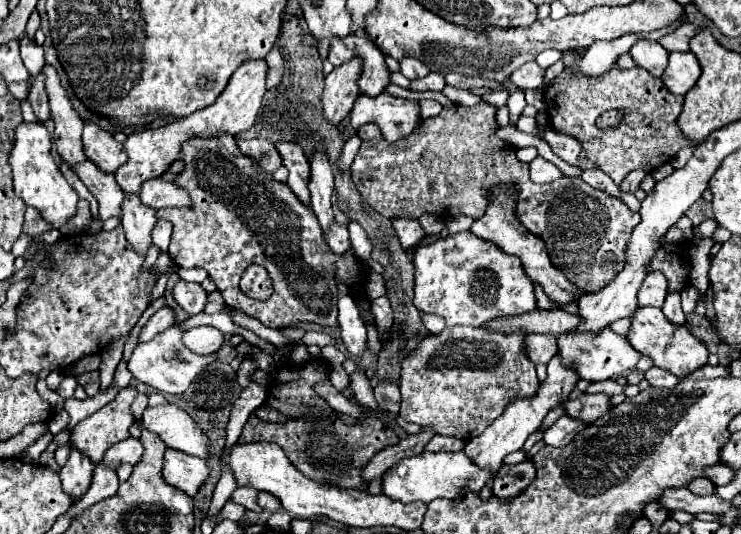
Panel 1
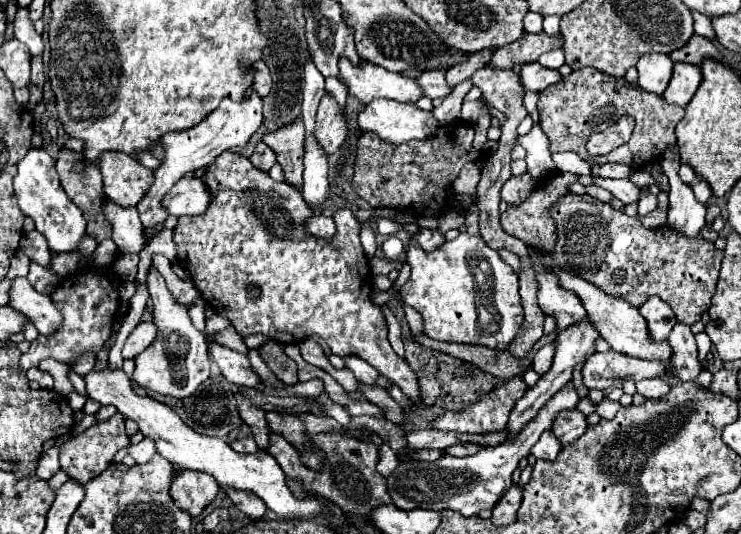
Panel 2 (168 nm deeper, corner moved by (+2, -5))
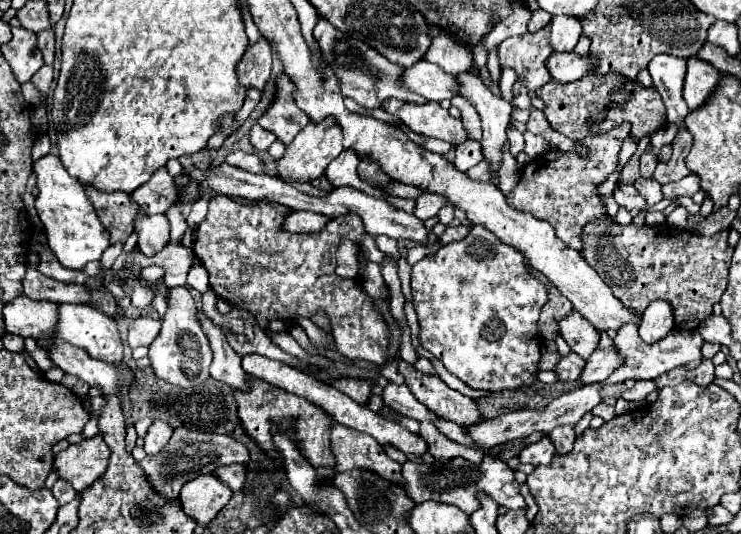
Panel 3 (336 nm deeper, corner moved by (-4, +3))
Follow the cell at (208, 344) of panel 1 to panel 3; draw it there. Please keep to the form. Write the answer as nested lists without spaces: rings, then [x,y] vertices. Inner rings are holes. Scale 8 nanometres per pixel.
[[[245,354],[243,356],[243,370],[249,376],[257,378],[257,380],[267,380],[269,384],[273,384],[273,386],[277,386],[277,388],[281,388],[285,392],[291,392],[291,394],[297,394],[297,396],[307,398],[311,404],[315,404],[321,410],[325,410],[335,422],[339,422],[339,424],[343,424],[347,428],[365,432],[369,436],[373,436],[379,444],[393,444],[401,452],[415,454],[415,456],[419,456],[419,454],[423,454],[427,450],[427,444],[425,444],[425,440],[419,434],[413,434],[413,432],[401,428],[397,422],[391,422],[391,420],[375,414],[375,412],[371,412],[365,404],[359,404],[359,402],[351,400],[347,394],[339,392],[335,386],[331,386],[331,384],[327,384],[327,382],[323,382],[319,378],[313,378],[309,374],[303,374],[303,372],[299,372],[299,370],[295,370],[295,368],[279,362],[279,360],[265,358],[261,354]]]

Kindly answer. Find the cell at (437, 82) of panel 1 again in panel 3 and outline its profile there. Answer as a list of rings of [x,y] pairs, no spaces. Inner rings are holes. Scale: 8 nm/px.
[[[515,4],[515,14],[511,14],[511,18],[505,18],[503,22],[495,24],[495,28],[485,36],[485,42],[483,42],[485,52],[491,52],[495,46],[499,46],[509,36],[525,34],[529,18],[531,18],[531,10],[521,4]]]

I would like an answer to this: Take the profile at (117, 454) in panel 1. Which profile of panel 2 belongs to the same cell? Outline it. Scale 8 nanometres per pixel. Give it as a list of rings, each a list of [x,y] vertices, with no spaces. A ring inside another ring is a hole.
[[[143,438],[139,444],[129,446],[129,456],[133,456],[137,464],[149,462],[155,452],[157,452],[157,448],[153,446],[153,440],[149,440],[149,438]]]

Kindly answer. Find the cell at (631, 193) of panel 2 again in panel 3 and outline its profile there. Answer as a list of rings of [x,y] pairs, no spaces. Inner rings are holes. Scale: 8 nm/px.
[[[639,178],[635,184],[637,192],[647,200],[647,206],[653,206],[657,202],[663,200],[663,194],[661,194],[661,184],[655,182],[655,180],[647,180],[647,178]]]

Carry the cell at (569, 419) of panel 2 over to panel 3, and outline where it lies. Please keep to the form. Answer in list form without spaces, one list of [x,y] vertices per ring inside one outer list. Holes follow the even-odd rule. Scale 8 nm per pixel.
[[[557,426],[555,430],[549,432],[549,438],[553,440],[557,454],[565,454],[571,452],[571,446],[575,442],[575,430],[573,426]]]

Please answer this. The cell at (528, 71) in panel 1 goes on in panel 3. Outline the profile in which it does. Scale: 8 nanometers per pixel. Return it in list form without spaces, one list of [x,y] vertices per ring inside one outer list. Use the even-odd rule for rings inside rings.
[[[553,52],[547,60],[547,70],[555,82],[573,82],[591,74],[591,60],[589,56],[579,58],[575,52]]]

